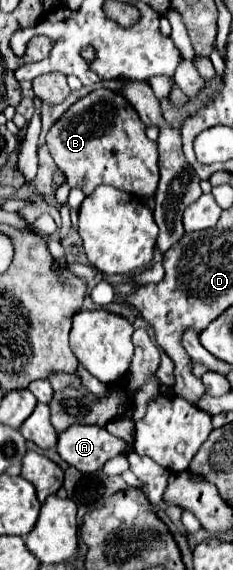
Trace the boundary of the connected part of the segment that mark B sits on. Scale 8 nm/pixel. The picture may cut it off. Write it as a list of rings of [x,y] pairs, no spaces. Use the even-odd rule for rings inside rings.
[[[97,88],[85,98],[77,100],[47,132],[47,148],[65,174],[65,182],[71,188],[79,188],[85,194],[91,194],[97,186],[109,184],[133,196],[153,196],[157,182],[159,182],[159,168],[157,168],[157,142],[151,142],[145,136],[145,124],[141,122],[139,114],[121,98],[117,92],[107,88]]]

